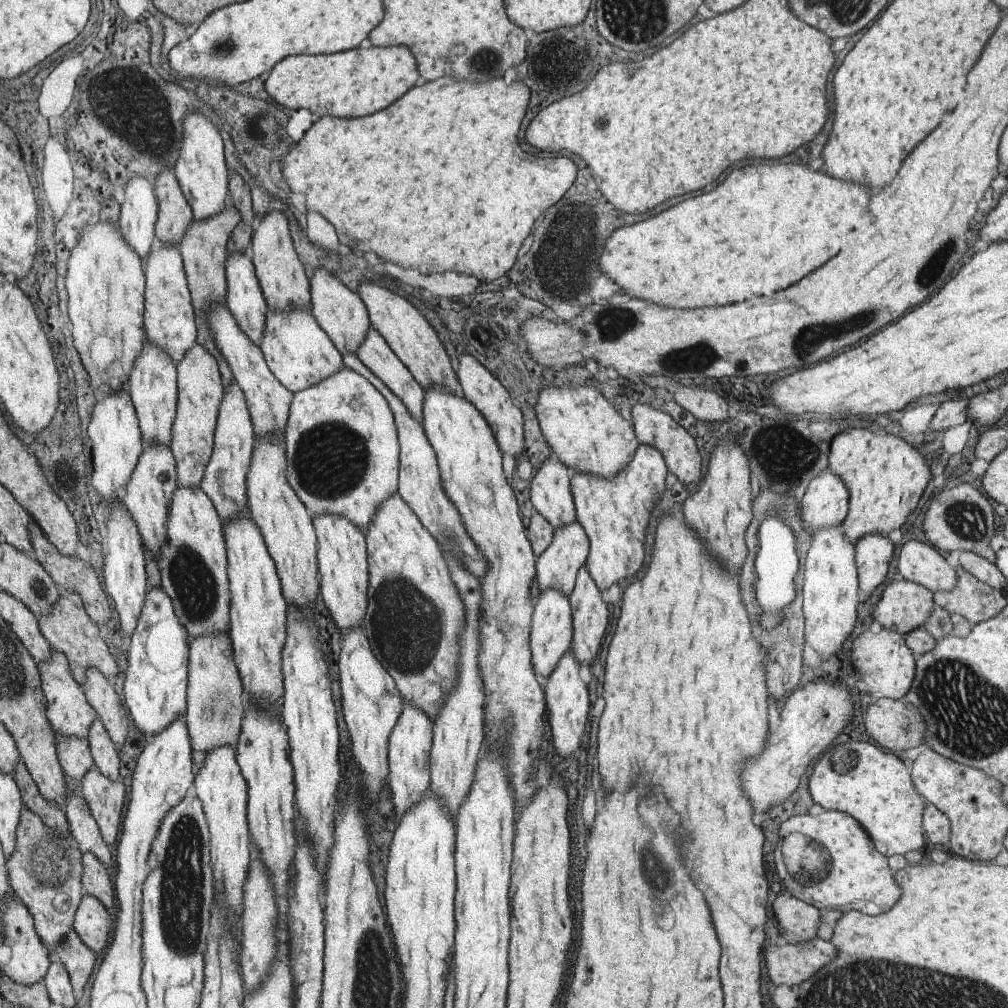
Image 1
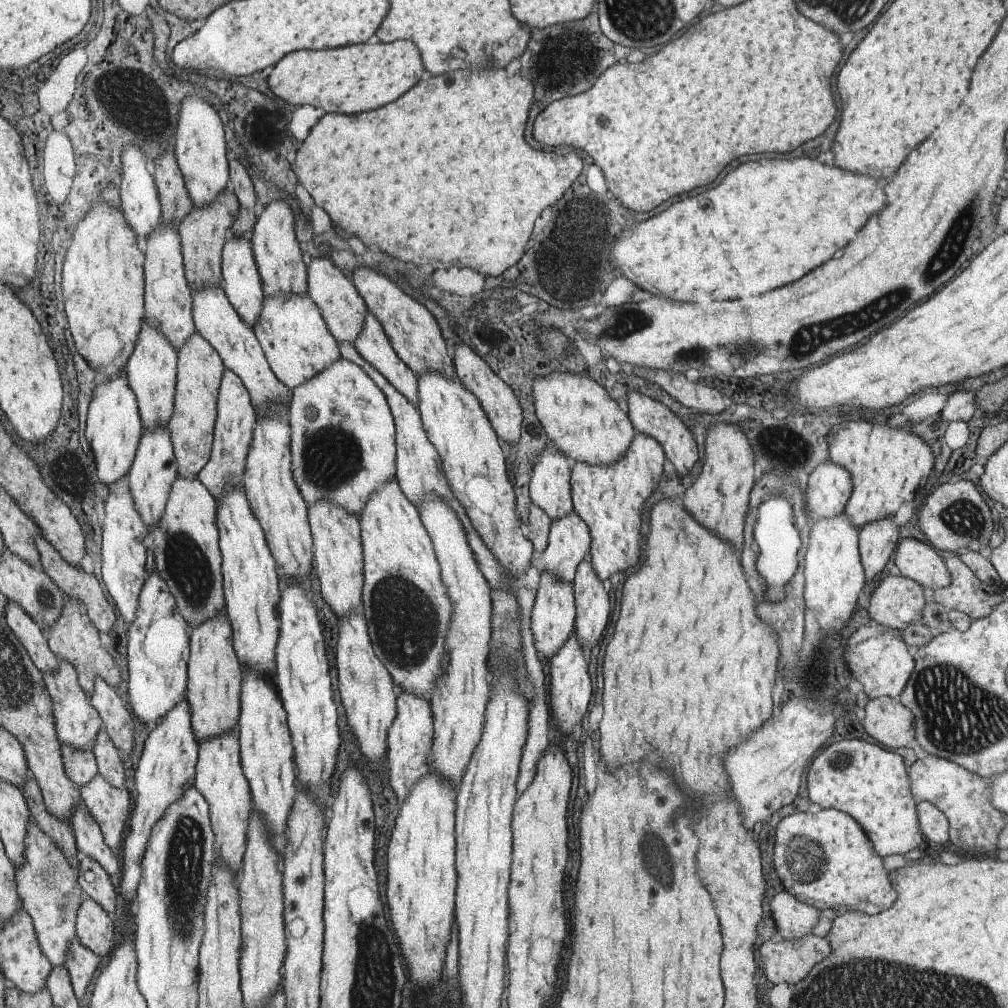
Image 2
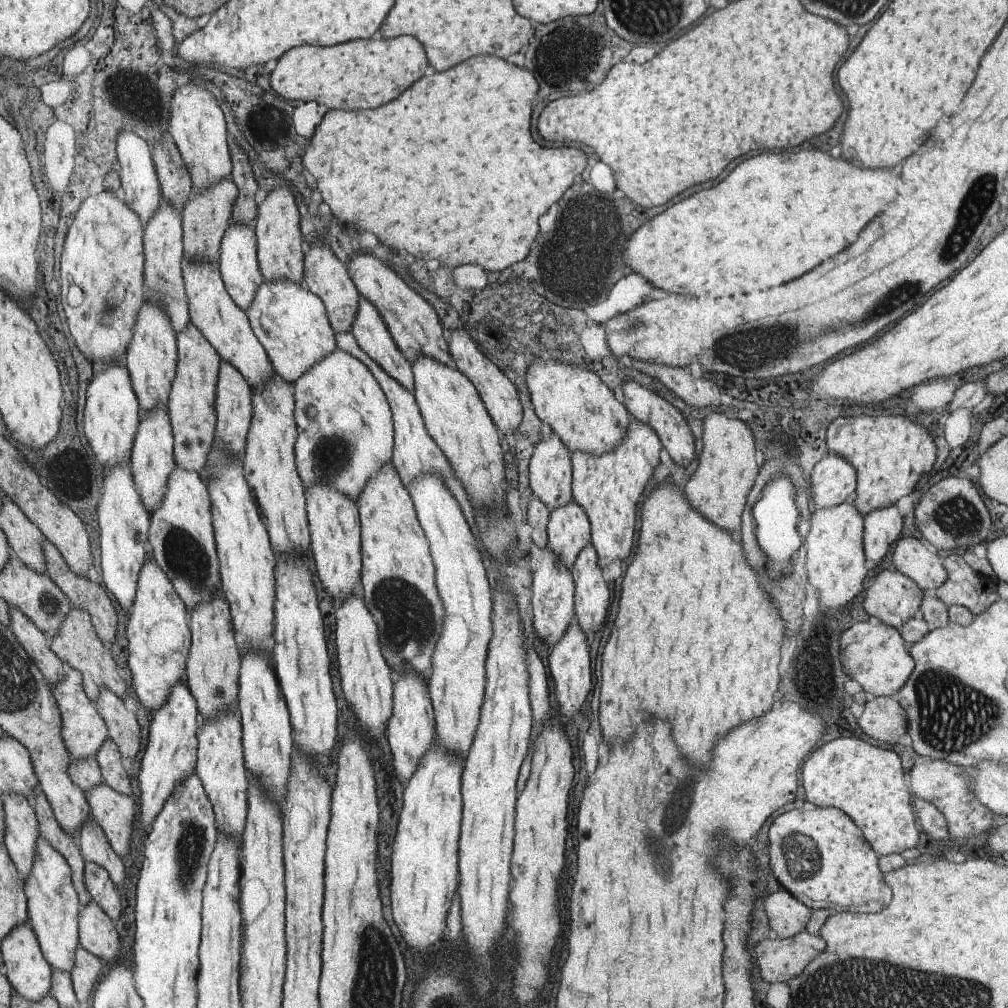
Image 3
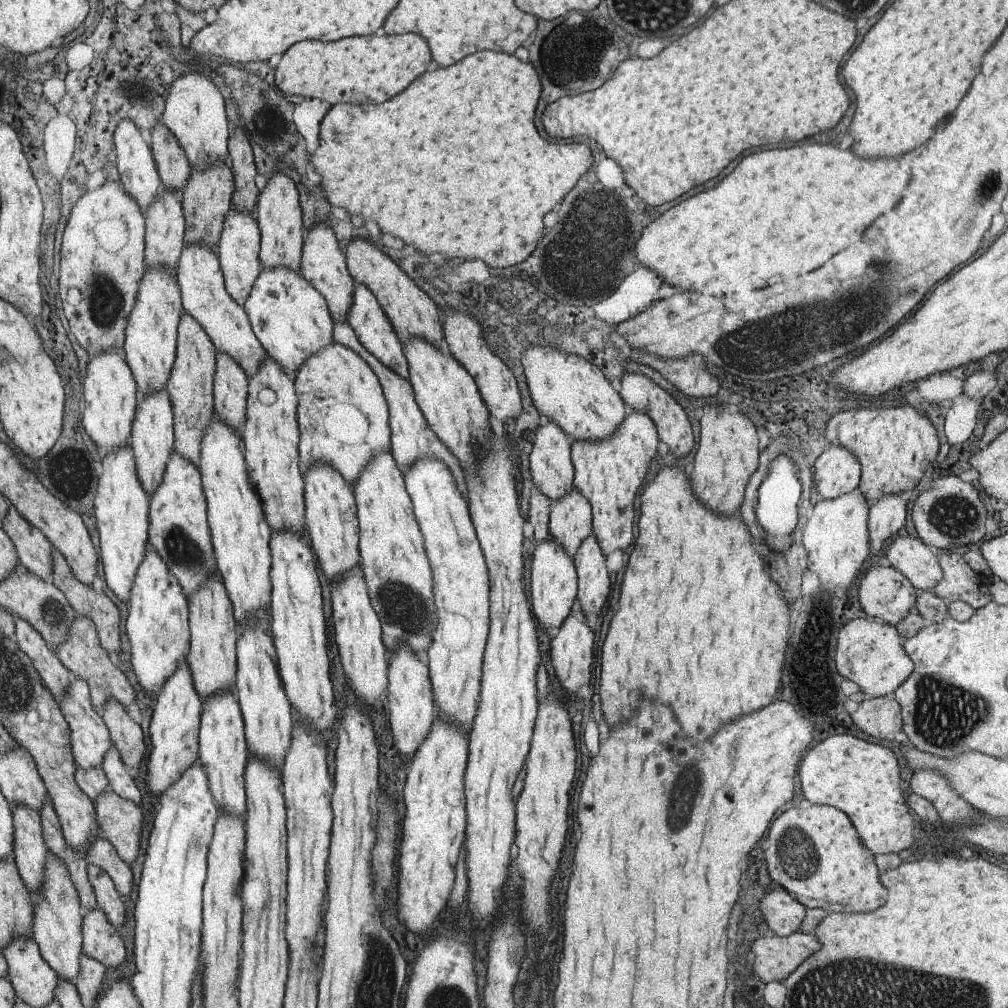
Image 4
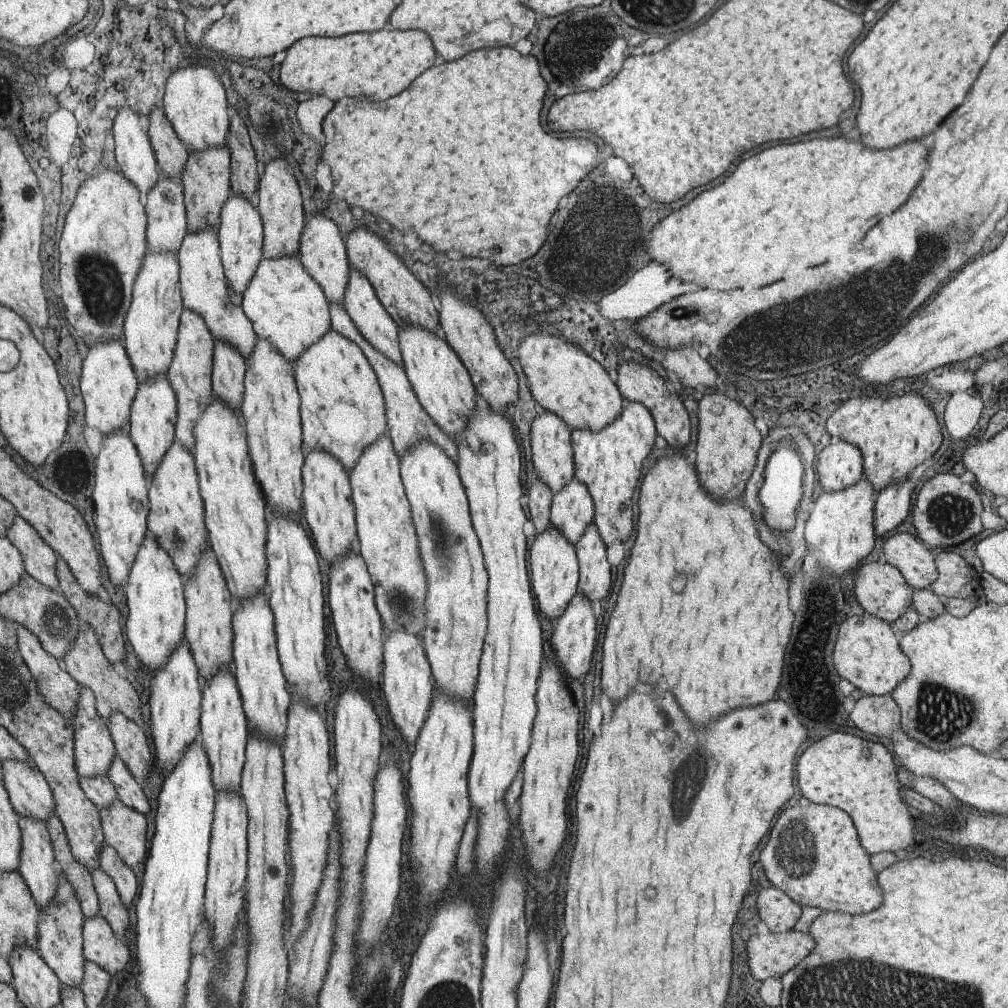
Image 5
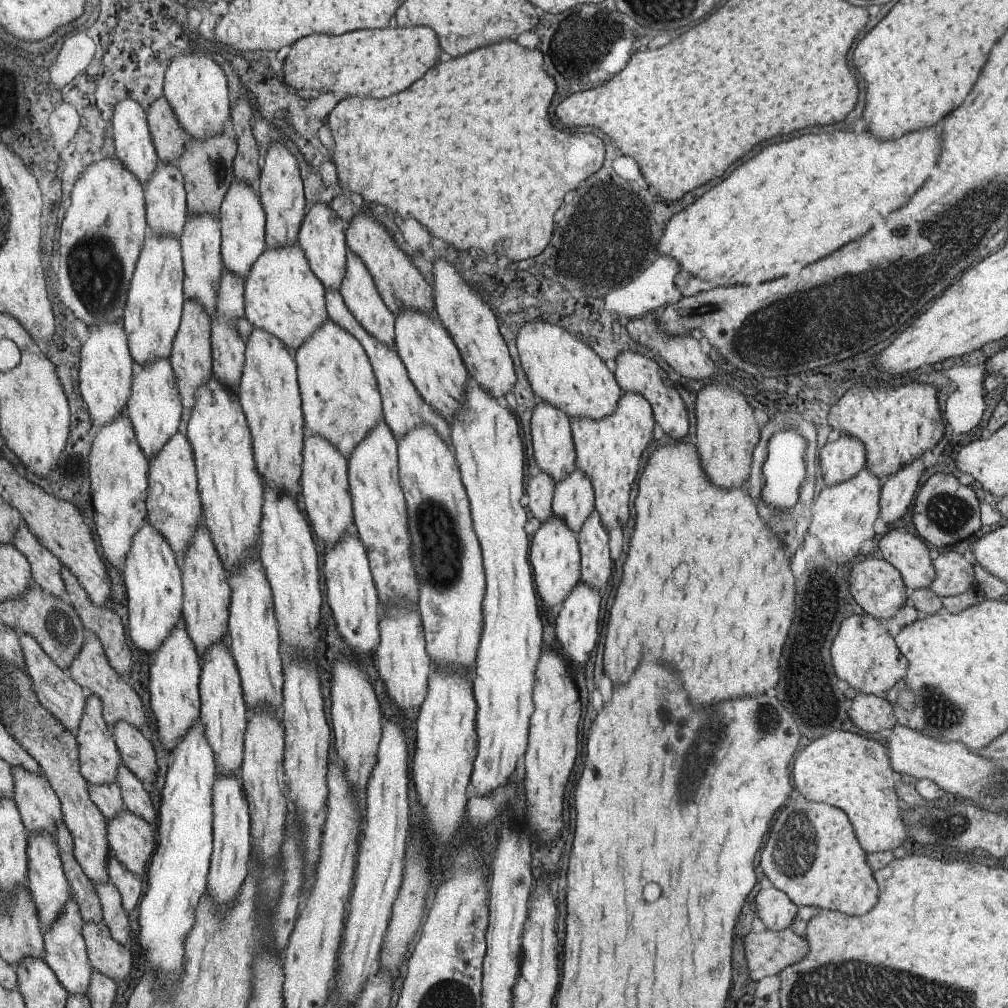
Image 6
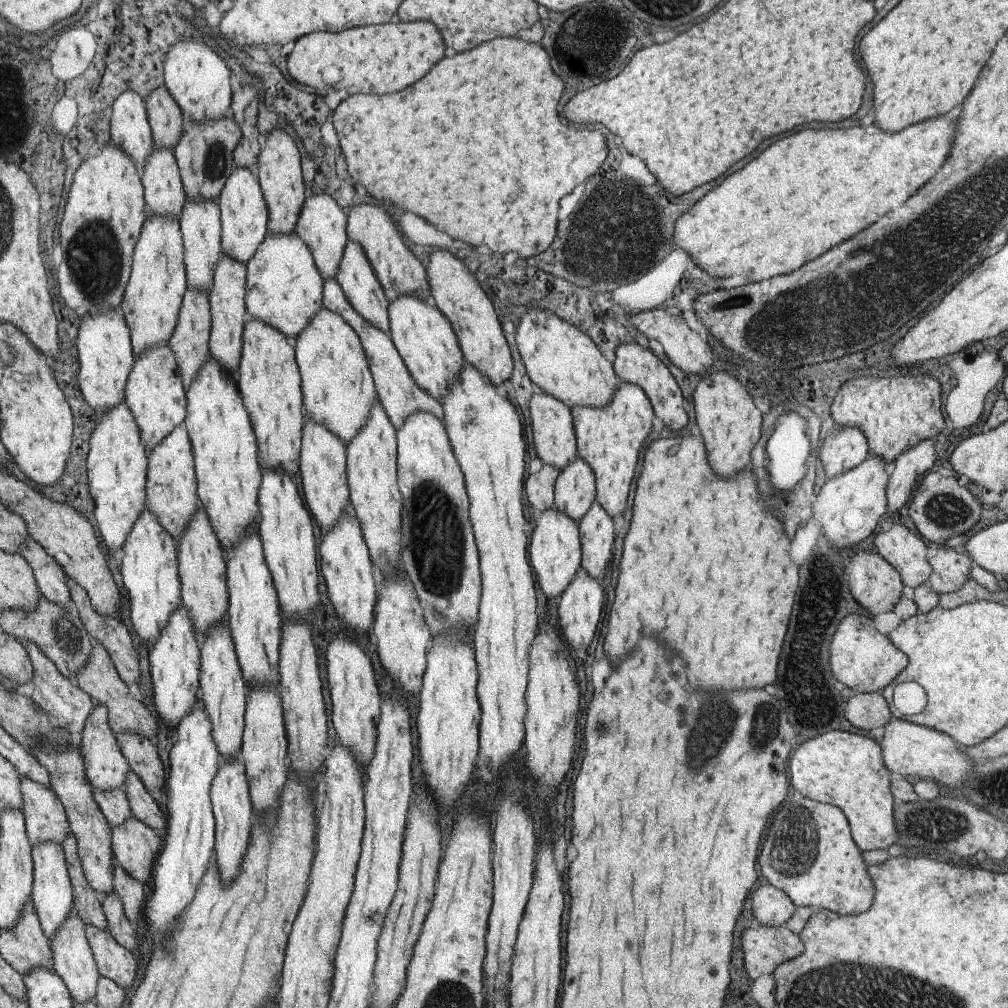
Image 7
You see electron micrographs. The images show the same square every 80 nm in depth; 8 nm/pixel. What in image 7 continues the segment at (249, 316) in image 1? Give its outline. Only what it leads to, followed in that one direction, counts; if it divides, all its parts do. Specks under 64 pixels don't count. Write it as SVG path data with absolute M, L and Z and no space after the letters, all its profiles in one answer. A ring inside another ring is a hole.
M234 168L215 203L220 209L220 248L223 254L247 265L268 232L268 209L255 173Z

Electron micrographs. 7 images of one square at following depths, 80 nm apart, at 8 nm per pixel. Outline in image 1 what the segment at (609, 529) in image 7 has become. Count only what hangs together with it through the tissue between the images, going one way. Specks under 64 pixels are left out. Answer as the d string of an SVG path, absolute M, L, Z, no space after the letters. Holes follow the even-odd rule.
M581 567L576 574L573 590L568 596L571 609L572 620L572 639L570 642L570 651L573 658L581 664L587 664L589 667L595 667L594 660L602 643L603 632L607 626L607 620L610 617L611 609L601 600L601 593L597 590L595 583L591 580L585 567Z

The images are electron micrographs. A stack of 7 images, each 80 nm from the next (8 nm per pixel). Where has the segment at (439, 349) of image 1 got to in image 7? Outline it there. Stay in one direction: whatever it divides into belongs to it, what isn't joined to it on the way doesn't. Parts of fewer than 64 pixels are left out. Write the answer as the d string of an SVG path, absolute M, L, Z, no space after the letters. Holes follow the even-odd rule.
M356 200L349 211L347 230L348 240L362 248L388 302L403 295L429 302L430 288L425 280L425 270L413 258L413 254L405 248L399 232L395 234L395 226L391 224L391 220L383 208L366 205Z

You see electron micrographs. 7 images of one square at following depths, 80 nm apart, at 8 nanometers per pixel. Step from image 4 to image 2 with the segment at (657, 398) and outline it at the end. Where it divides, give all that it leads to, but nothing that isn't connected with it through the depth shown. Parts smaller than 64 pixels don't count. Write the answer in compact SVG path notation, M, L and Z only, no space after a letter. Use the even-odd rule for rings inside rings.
M637 391L627 393L626 405L628 406L627 416L635 433L641 433L651 437L664 452L664 458L671 462L671 466L675 468L677 474L689 474L697 462L697 449L695 442L687 431L685 425L677 418L666 406L659 401L639 394Z

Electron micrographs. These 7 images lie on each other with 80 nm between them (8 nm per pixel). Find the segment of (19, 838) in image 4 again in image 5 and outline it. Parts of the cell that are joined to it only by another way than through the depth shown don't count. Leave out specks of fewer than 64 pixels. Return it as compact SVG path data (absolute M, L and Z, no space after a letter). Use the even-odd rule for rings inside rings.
M17 815L19 820L21 848L19 856L19 867L16 870L28 885L32 899L39 908L39 912L51 904L55 898L57 884L59 884L59 869L55 862L55 852L51 845L45 822L27 815Z

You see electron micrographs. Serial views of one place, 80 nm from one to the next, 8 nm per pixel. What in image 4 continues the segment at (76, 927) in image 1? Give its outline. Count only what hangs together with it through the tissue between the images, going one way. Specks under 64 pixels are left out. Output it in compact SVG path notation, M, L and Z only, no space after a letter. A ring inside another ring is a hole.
M99 906L86 911L81 930L83 954L98 960L105 968L115 968L125 960L123 942Z

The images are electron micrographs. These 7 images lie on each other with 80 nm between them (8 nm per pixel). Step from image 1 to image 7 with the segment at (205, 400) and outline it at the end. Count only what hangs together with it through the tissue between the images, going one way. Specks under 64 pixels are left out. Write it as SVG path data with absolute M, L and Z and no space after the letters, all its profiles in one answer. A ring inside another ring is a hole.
M197 289L185 290L179 307L177 324L169 337L167 346L172 350L184 390L196 379L201 367L209 360L208 336L211 334L211 310L208 308L208 295Z

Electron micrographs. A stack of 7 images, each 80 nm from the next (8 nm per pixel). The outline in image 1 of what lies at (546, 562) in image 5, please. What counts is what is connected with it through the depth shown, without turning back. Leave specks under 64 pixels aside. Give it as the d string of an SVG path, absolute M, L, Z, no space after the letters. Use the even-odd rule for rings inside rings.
M545 589L535 600L534 611L530 618L530 663L537 679L545 681L552 673L557 661L570 650L572 639L571 609L566 597L557 589Z

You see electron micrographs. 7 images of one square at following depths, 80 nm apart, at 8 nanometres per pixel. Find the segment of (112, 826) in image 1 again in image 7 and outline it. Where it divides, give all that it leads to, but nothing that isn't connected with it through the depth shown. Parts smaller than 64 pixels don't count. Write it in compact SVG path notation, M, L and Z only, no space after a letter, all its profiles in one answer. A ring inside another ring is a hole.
M132 815L111 827L115 866L121 867L142 885L152 874L153 858L157 858L161 846L155 831Z

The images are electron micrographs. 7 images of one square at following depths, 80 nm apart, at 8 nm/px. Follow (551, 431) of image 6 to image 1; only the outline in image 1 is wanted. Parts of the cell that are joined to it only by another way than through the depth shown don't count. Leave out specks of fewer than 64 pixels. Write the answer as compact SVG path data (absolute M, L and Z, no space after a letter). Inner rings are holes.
M547 458L531 478L530 503L553 530L570 525L576 520L570 477L571 472L564 464L559 461L551 462Z

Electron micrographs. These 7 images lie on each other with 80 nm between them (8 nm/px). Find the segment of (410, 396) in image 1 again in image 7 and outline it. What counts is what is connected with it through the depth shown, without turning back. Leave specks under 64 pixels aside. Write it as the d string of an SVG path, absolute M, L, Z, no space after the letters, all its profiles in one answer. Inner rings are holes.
M348 241L344 244L343 258L340 260L339 271L334 276L336 283L341 287L345 300L351 308L373 328L383 331L387 336L390 334L388 323L388 301L368 263L362 248L354 242Z

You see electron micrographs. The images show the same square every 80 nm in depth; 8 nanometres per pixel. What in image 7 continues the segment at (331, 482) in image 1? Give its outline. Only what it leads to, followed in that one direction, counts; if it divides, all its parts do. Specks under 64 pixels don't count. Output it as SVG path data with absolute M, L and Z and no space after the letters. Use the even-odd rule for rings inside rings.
M323 308L296 336L294 347L302 376L305 412L347 444L364 427L373 403L377 403L376 387L360 337L339 315Z

